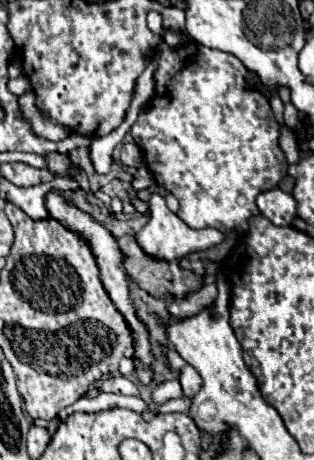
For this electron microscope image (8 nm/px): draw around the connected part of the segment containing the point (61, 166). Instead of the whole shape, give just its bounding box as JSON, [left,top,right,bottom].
[45,156,71,176]

